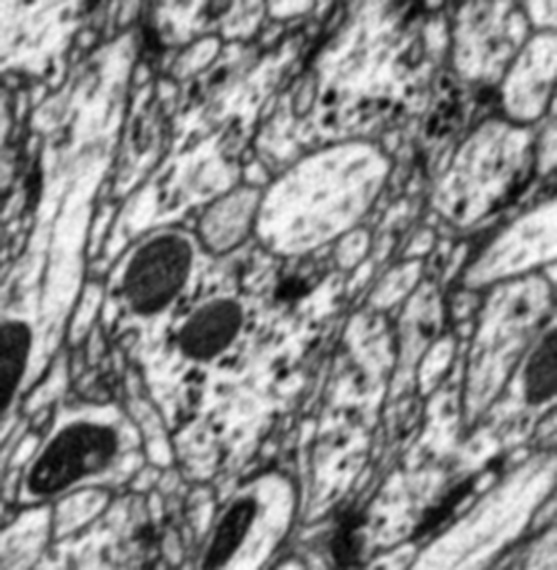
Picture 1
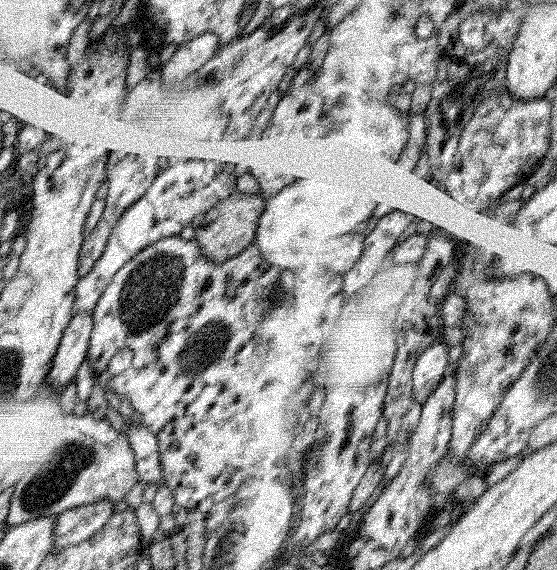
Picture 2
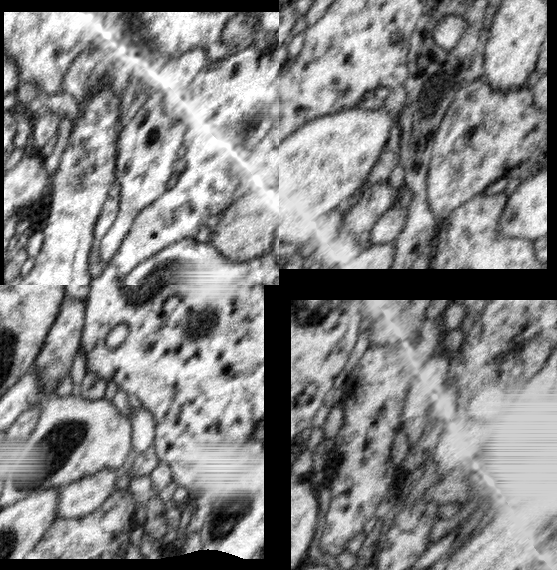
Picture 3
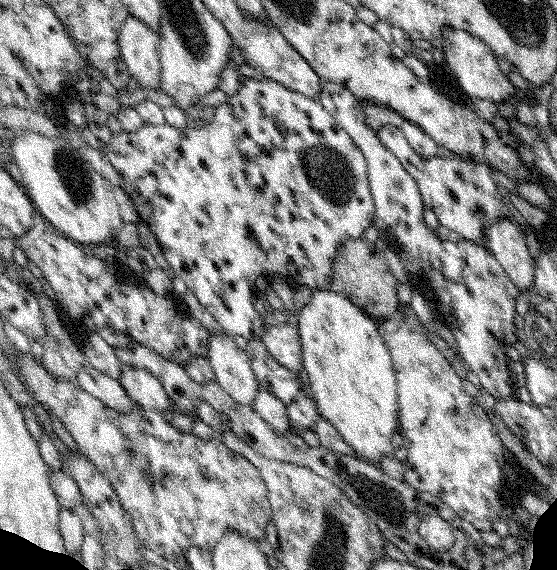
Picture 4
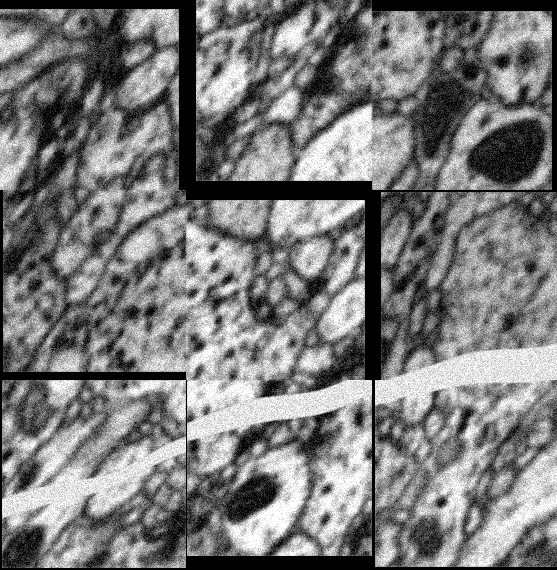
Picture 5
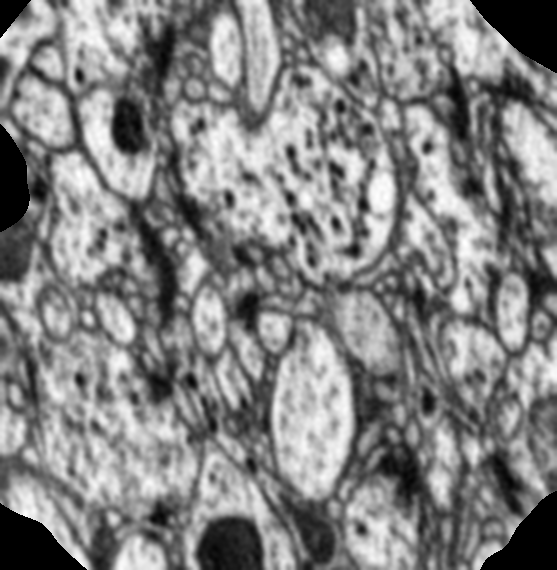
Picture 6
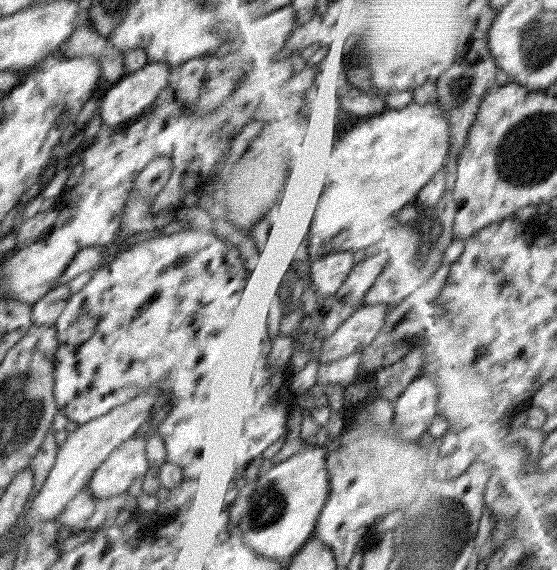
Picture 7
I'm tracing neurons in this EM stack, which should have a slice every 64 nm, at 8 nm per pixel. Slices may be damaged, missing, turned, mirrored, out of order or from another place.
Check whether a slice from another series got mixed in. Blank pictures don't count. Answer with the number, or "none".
none

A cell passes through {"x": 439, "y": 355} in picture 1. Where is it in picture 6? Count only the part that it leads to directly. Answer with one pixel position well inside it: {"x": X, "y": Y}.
{"x": 115, "y": 318}

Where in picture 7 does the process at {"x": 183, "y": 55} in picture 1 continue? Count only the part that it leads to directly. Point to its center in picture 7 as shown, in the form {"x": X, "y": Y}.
{"x": 125, "y": 102}

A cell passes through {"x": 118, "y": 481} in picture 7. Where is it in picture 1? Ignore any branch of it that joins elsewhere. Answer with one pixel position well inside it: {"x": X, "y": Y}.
{"x": 80, "y": 509}

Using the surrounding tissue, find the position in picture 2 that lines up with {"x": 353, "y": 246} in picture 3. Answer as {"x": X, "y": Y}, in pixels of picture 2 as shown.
{"x": 371, "y": 266}

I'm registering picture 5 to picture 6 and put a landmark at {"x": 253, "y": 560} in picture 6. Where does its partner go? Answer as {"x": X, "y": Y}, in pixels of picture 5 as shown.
{"x": 501, "y": 135}

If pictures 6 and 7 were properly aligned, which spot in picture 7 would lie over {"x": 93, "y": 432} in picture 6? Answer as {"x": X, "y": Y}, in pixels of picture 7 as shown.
{"x": 520, "y": 334}

